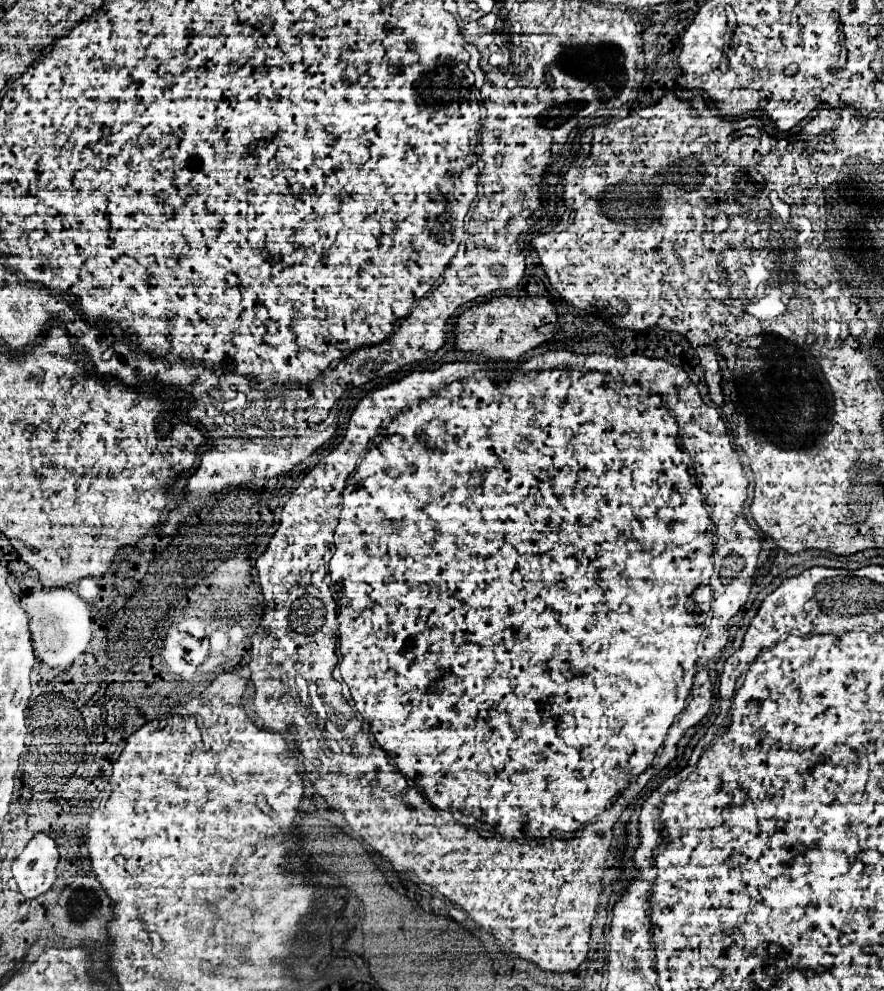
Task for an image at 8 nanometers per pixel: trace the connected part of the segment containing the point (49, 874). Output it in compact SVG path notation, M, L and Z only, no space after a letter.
M36 834L28 846L20 852L20 856L12 862L12 874L14 874L14 880L18 884L18 890L28 898L38 898L40 894L48 892L56 880L56 864L58 864L58 848L56 848L56 842L48 836L48 834Z

